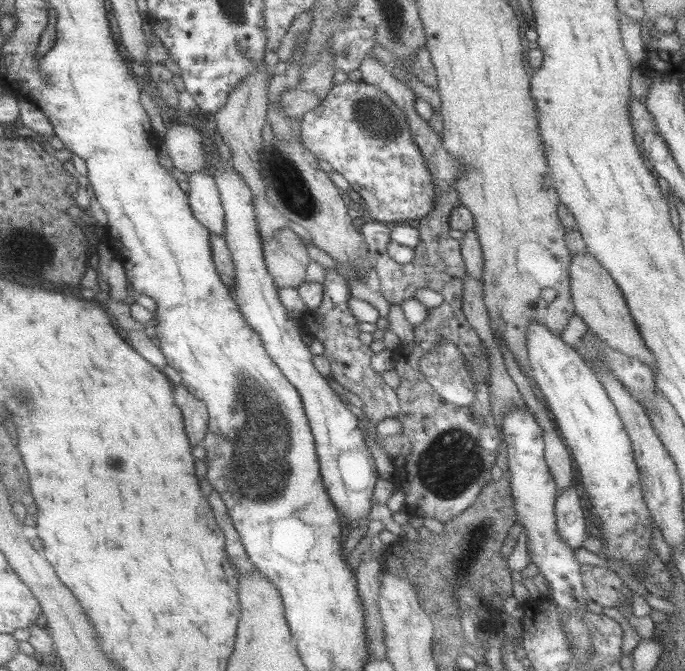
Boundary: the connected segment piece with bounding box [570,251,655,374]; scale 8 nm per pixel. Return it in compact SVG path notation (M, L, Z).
M585 251L572 254L570 273L575 314L587 325L588 330L603 340L615 352L621 352L625 356L637 358L637 360L648 364L651 372L655 374L655 359L651 357L651 351L647 351L643 345L639 331L637 331L631 315L629 315L629 309L627 309L622 292L613 282L608 271L599 264L599 261L592 254Z

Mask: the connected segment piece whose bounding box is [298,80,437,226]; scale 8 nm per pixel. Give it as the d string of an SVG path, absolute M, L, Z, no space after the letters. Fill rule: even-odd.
M347 80L335 85L318 108L307 112L298 120L298 128L299 136L307 150L328 161L363 197L368 214L362 212L362 216L368 219L373 216L375 220L391 226L408 220L421 220L434 210L437 204L437 184L434 183L426 157L414 141L407 114L379 85L364 80L359 83Z

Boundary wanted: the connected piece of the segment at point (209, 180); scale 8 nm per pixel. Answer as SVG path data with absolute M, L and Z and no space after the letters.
M200 171L190 172L187 177L191 208L194 209L195 216L212 233L225 236L228 231L226 210L216 178Z

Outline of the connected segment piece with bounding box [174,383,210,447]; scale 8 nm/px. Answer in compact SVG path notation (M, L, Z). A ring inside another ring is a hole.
M182 383L174 386L175 400L184 412L186 431L191 445L201 446L210 428L210 410L207 403L195 397Z

